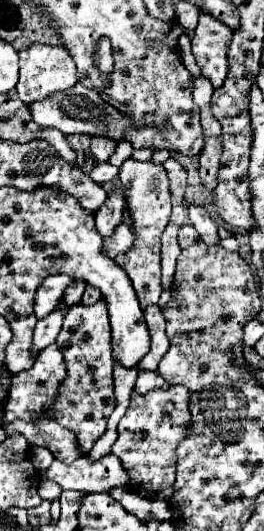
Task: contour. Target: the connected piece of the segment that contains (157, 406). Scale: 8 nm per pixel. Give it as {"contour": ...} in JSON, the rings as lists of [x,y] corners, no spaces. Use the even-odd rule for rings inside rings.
{"contour":[[[170,386],[168,390],[150,390],[150,394],[134,392],[130,406],[118,424],[118,440],[112,446],[124,468],[130,474],[128,488],[150,500],[168,500],[176,478],[176,446],[190,426],[188,390],[184,386]]]}

